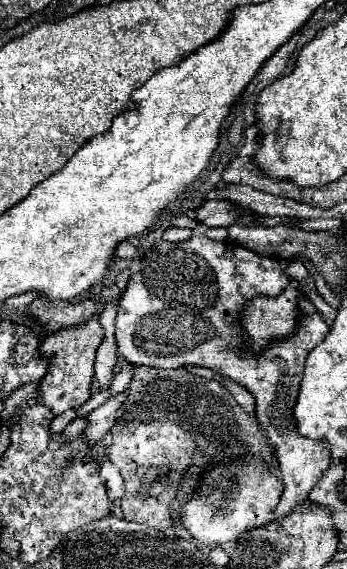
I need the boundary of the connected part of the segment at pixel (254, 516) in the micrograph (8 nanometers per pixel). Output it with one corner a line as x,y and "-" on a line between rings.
251,456
245,458
245,466
215,466
211,472
203,474
201,486
183,506
181,524
201,546
223,546
225,542
241,538
251,528
277,520
273,506
279,502
281,486
281,478
269,474
265,466
261,466
261,460

